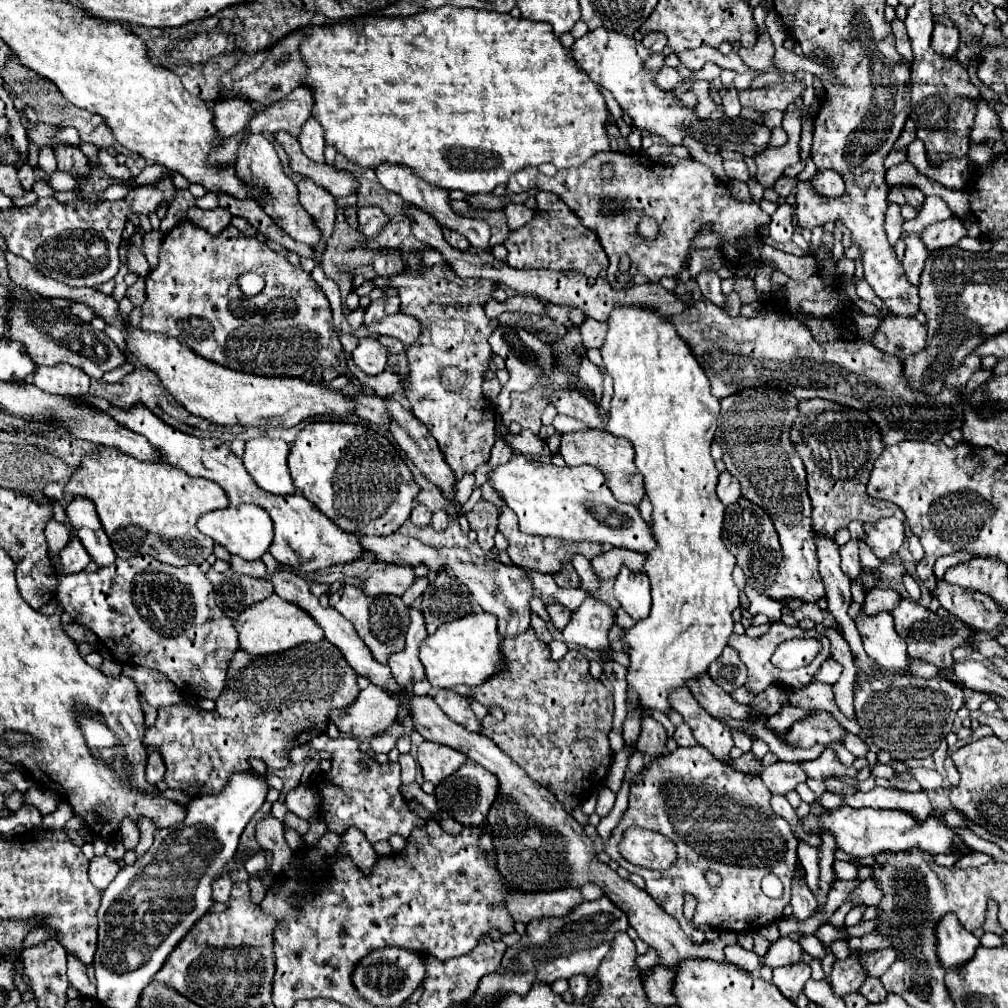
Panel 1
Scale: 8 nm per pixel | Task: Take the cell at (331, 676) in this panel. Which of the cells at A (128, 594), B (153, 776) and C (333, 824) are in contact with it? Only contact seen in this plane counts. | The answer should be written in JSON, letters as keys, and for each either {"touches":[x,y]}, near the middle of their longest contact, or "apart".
{"A":{"touches":[225,673]},"B":{"touches":[162,761]},"C":{"touches":[316,735]}}

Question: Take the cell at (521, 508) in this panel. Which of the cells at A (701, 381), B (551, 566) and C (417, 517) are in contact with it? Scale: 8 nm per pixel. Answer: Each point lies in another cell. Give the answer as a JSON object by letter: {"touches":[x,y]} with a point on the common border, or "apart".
{"A":{"touches":[655,539]},"B":{"touches":[543,535]},"C":"apart"}

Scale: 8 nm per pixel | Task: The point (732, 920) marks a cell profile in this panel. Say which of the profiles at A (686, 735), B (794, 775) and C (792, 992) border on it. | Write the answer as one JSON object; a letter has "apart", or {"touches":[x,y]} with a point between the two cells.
{"A":{"touches":[688,746]},"B":{"touches":[765,784]},"C":"apart"}

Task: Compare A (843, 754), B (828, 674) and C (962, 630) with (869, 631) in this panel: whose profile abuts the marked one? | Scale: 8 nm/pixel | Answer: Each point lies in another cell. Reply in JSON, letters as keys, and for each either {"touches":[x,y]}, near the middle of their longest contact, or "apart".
{"A":"apart","B":"apart","C":{"touches":[898,633]}}

